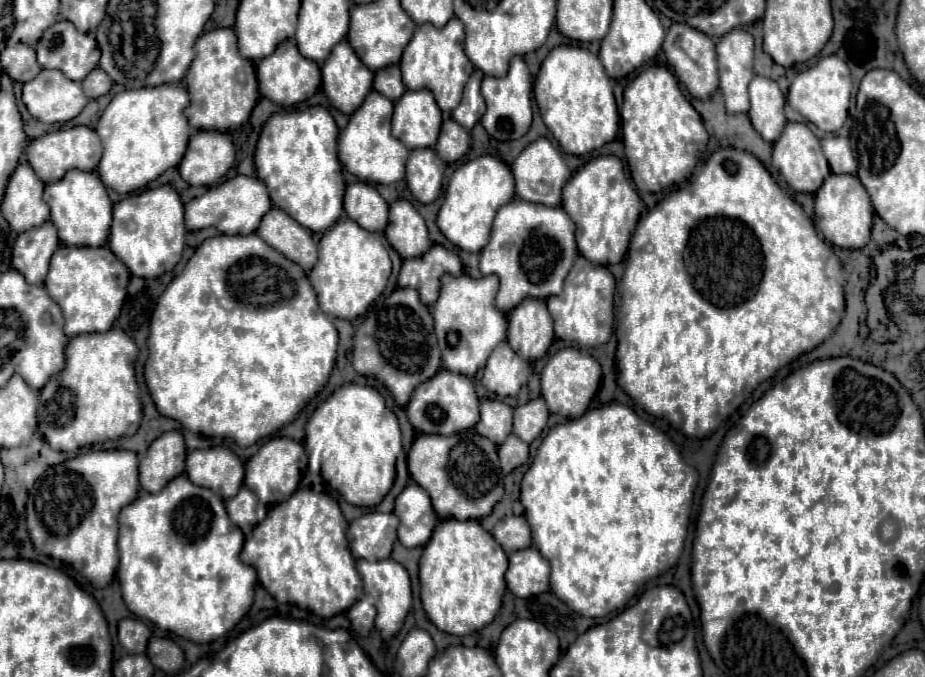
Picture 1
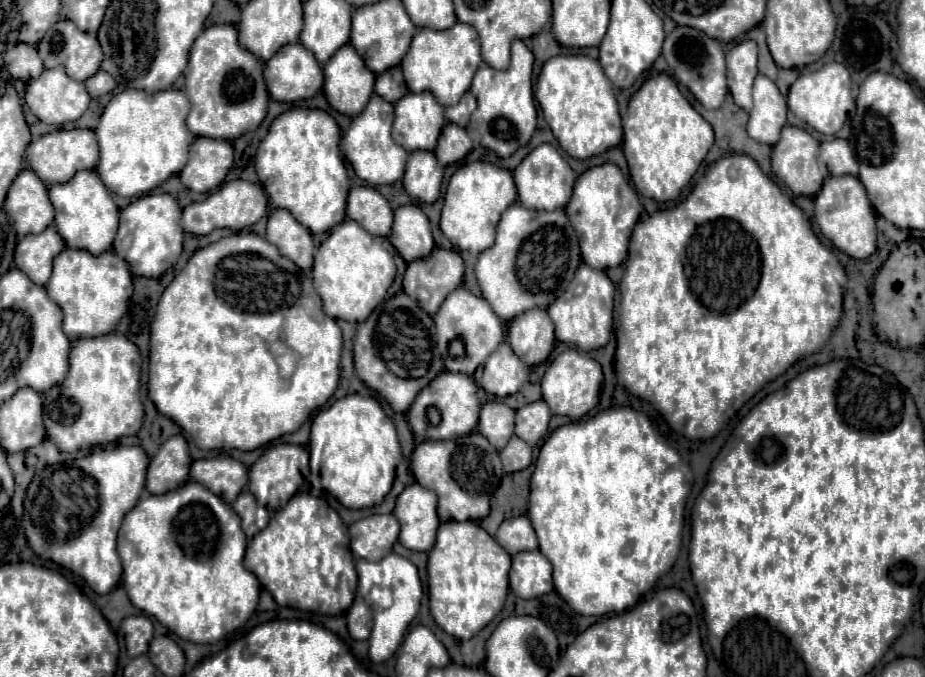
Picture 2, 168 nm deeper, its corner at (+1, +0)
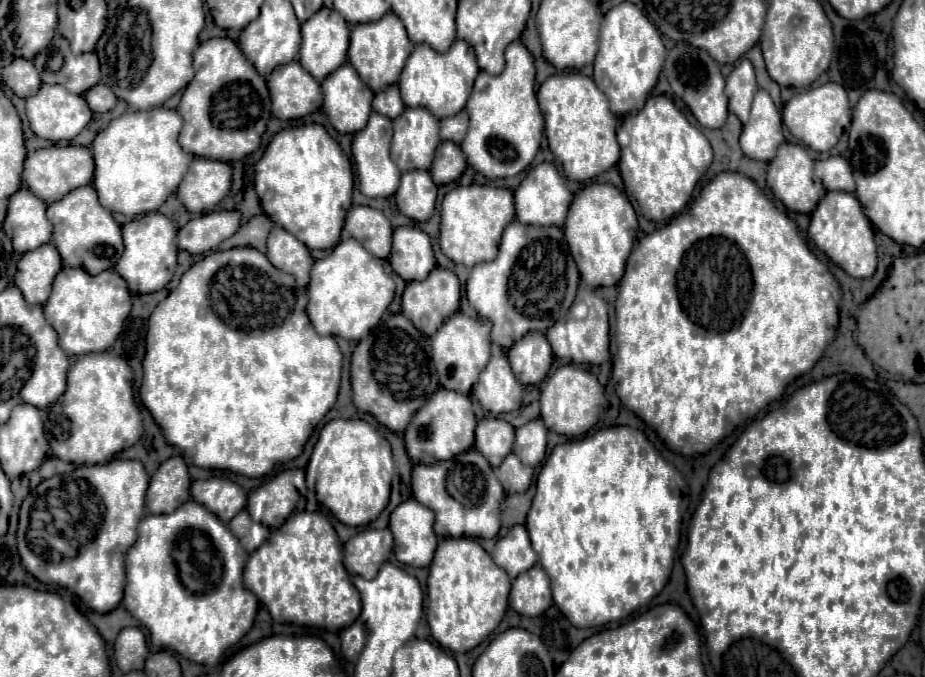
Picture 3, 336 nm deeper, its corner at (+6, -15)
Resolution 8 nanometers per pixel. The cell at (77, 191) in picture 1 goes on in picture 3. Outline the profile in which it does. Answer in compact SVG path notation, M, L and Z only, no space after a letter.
M92 186L76 188L76 192L68 192L68 196L58 200L56 204L50 204L48 220L54 224L52 244L58 248L64 266L78 266L88 274L96 274L114 268L116 260L122 256L124 244L120 224L112 218L112 212L100 206L96 190Z

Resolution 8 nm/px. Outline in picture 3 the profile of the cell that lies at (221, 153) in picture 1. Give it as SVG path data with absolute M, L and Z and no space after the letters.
M194 158L190 170L180 182L176 196L186 210L204 212L212 210L228 192L232 184L232 168L220 160Z

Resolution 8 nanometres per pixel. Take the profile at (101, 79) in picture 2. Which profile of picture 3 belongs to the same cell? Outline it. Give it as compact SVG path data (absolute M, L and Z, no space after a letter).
M96 84L96 88L90 88L84 98L92 112L108 112L116 106L116 96L112 96L112 90L104 84Z

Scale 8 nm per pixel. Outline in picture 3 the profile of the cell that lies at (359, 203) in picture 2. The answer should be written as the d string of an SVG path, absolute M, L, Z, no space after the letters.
M352 206L346 214L344 230L376 258L388 258L392 248L390 220L376 208Z

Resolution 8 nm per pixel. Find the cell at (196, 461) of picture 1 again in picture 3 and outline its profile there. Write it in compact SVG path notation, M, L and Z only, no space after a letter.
M228 478L196 480L192 482L190 494L196 502L204 504L212 514L216 514L224 524L228 524L246 506L246 492Z

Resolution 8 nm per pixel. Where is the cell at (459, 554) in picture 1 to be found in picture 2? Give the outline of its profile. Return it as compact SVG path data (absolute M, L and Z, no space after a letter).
M445 521L429 553L429 609L435 623L457 639L471 639L503 609L511 557L475 521Z

